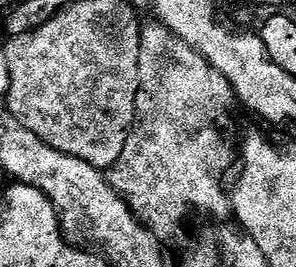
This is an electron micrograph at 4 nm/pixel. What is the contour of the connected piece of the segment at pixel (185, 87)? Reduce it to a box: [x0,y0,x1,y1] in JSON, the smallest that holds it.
[107,20,238,240]

